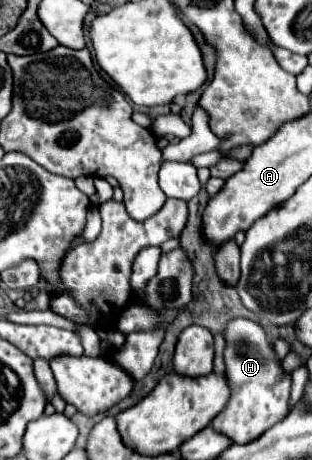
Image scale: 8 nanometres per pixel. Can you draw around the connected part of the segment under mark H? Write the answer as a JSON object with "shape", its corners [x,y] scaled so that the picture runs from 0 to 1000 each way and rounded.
{"shape":[[[750,691],[724,713],[724,817],[744,843],[744,865],[731,883],[686,909],[679,926],[750,952],[756,965],[788,965],[846,943],[878,917],[897,917],[923,900],[929,861],[929,817],[910,813],[878,757],[865,752],[853,722],[833,704],[795,691]]]}

